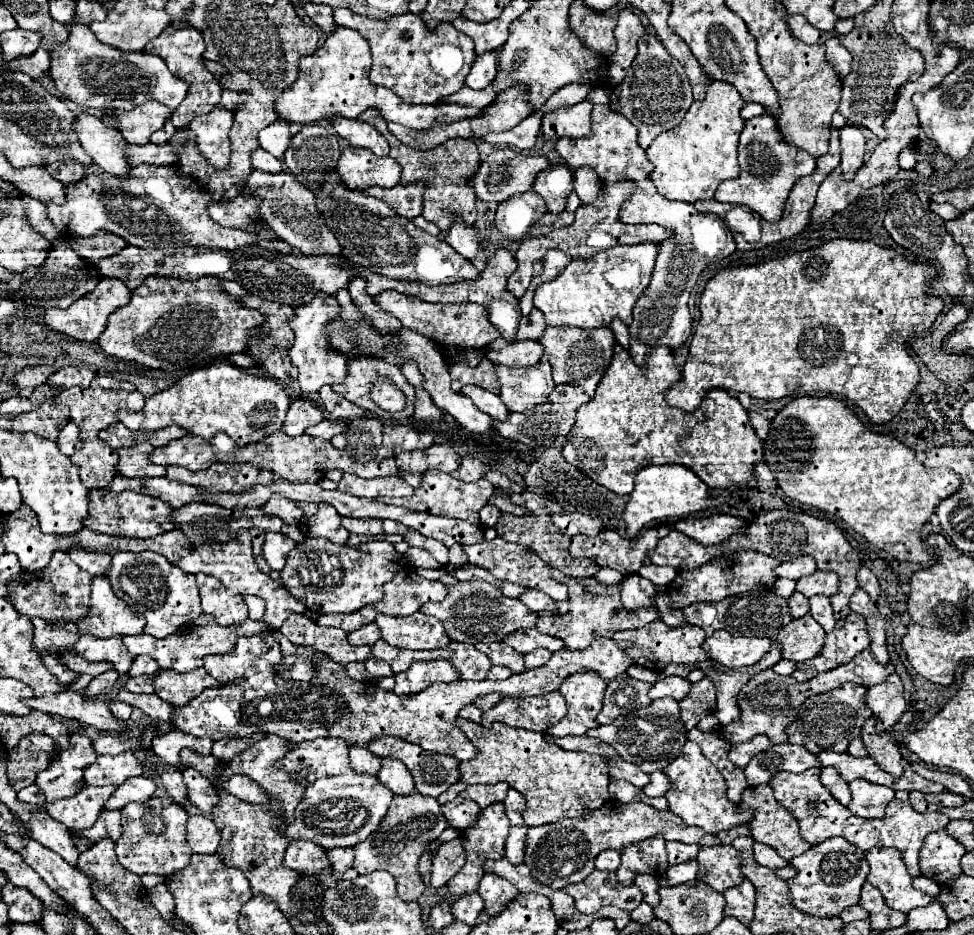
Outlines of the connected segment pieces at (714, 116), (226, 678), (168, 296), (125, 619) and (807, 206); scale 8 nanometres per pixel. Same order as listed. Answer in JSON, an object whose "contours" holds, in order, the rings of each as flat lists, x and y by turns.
{"contours":[[[711,80,705,100,695,100,679,126,661,132,651,142,645,152,649,162,655,166,651,172,651,180,661,196,669,200,683,200,689,204,697,200,709,200,723,180,735,178,739,174,737,140,745,124,745,120,741,118,743,104,745,100,737,92,737,88,733,88,733,84]],[[271,632,265,636,251,636,251,638,239,638,237,646,229,654,209,654,205,656,205,670,219,682,219,684,233,684,233,680,241,678,241,672,257,656,265,656,271,664,281,662,281,650,279,644,273,640]],[[147,276,143,284,137,290,133,290,131,302,109,314,107,328,99,336,99,346,109,356,131,360,145,368,179,370,199,366,211,358,221,358,233,352,245,352,251,330,263,322,265,322,263,314,237,304,233,296,219,288,219,280,213,276,203,276,199,280]],[[94,576,91,584,91,612,77,624,79,632,93,634,97,638,141,634,145,620,131,608,125,608,113,594,105,576]],[[831,128,831,140,829,140,829,152,821,158,817,158,817,168,813,174,797,180,797,184,791,188,791,194,785,202,785,210,783,210,783,216,779,222,775,224,769,224,769,222,763,220,759,216,759,228,761,228,761,234,759,234,759,240,757,242,747,242,743,240,741,234,733,234,735,238,735,244,739,250,757,250,767,246,767,244,773,244,773,242,779,242,779,240,787,240,787,238,793,238,795,234,799,234,801,230,805,230,805,226,809,224,811,220,811,210,813,210,813,204,815,204,815,194,817,194,817,188,821,184,821,180,835,168,839,166,839,136,837,136,837,128]]]}

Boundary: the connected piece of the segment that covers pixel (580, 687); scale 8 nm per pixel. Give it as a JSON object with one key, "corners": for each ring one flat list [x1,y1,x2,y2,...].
{"corners":[[577,672,569,676,559,692,567,702,567,714,553,726,547,728,547,736,561,738,561,736,581,736,589,728,595,728,595,716,601,710,605,682,595,672]]}

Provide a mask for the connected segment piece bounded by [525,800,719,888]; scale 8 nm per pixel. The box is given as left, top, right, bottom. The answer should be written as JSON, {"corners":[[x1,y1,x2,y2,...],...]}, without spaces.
{"corners":[[617,800,605,802,601,808,589,812,581,818,565,818,557,824,545,824,539,828,529,828,527,832,527,850,525,864,541,884,551,888,565,888,577,884,591,874,591,858,601,850,625,850,627,846,639,844,641,840,663,836,665,840,677,840,683,844,701,844,717,846,719,838,707,834,697,826,685,824,679,816,669,810,657,810,643,802,637,804,617,804]]}

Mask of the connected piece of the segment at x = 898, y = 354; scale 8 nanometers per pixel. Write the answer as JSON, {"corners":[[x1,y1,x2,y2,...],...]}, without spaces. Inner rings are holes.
{"corners":[[847,238,827,240,817,248,753,266,725,268,707,282,701,294,701,320,689,344,683,376,667,390,665,400,669,406,695,410,713,388,747,392,761,400,827,392,853,402,875,424,889,422,919,382,919,368,907,352,907,338,931,316,935,320,945,306,943,298,927,294,927,280,935,275,923,264,905,262,891,248]]}

